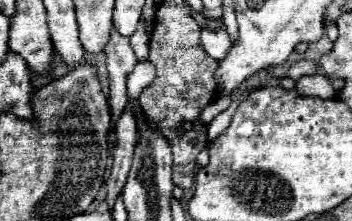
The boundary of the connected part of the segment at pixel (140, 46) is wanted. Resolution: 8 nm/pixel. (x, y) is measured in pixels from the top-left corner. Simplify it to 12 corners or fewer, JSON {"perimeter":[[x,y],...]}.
{"perimeter":[[140,18],[137,32],[129,40],[139,62],[149,58],[149,36],[145,19]]}

